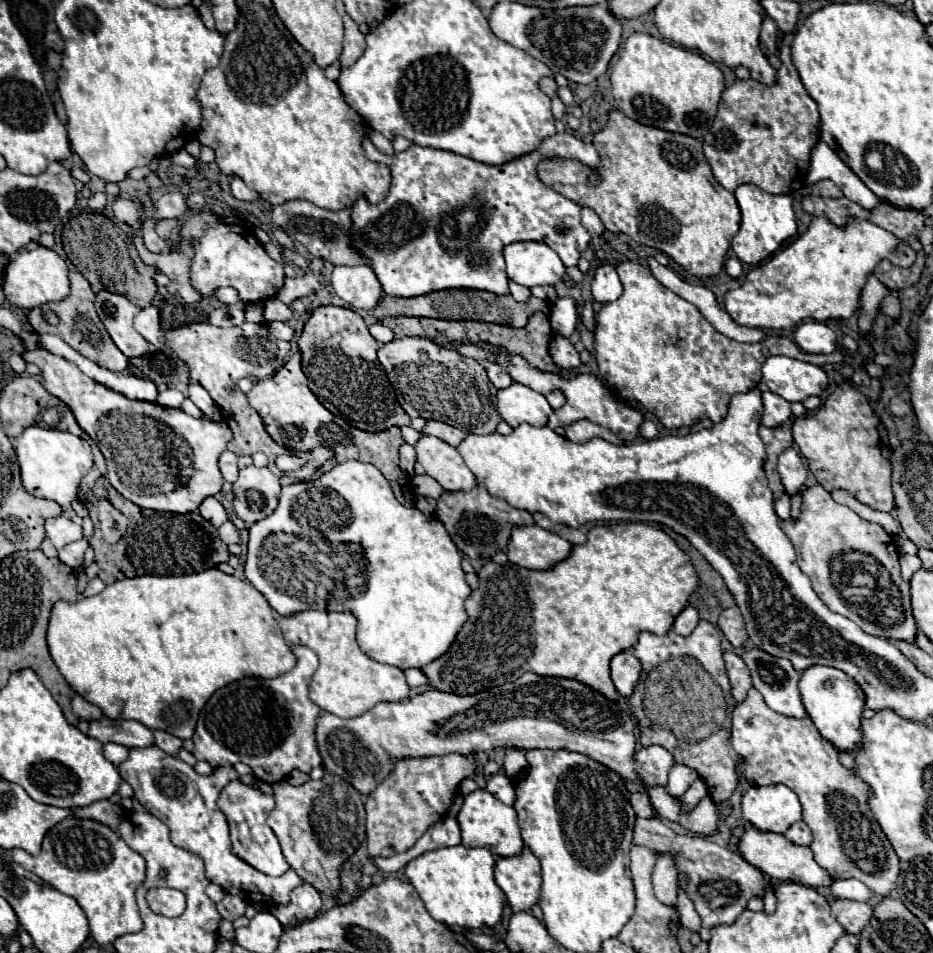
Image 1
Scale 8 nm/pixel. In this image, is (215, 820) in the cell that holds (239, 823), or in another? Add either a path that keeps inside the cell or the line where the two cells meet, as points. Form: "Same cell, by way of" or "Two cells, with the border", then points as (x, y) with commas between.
Two cells, with the border (231, 783), (228, 783), (220, 793), (218, 805), (222, 813), (228, 818), (234, 853), (246, 862)

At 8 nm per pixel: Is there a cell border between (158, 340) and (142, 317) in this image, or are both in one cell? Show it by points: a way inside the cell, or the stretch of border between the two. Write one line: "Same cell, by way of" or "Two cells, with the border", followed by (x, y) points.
Same cell, by way of (152, 330)

